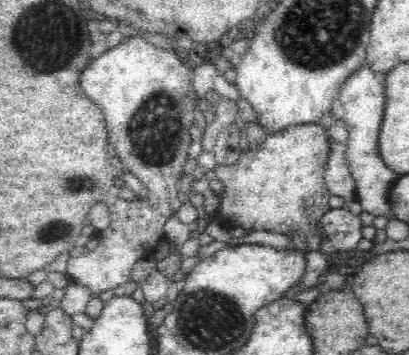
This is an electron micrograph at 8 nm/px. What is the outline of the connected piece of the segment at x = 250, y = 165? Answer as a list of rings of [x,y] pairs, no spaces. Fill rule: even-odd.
[[[320,123],[286,126],[281,131],[269,133],[265,137],[260,149],[249,153],[242,153],[236,163],[231,165],[217,165],[215,168],[216,180],[222,182],[223,189],[219,196],[220,206],[216,214],[222,222],[230,223],[237,228],[249,232],[274,231],[279,234],[296,232],[306,238],[310,251],[319,248],[321,237],[314,235],[322,215],[331,208],[328,201],[330,192],[324,184],[325,170],[330,156],[330,132],[328,127]]]

